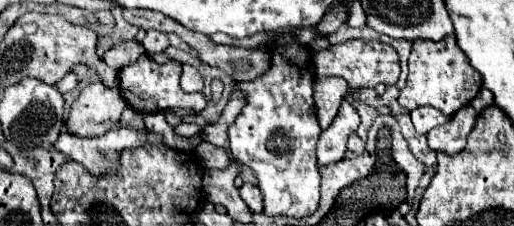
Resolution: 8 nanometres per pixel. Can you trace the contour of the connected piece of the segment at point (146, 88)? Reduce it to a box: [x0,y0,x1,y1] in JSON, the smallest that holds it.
[119,55,207,113]

